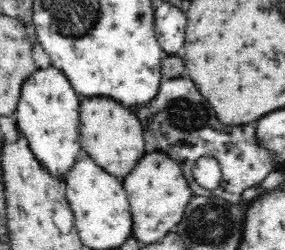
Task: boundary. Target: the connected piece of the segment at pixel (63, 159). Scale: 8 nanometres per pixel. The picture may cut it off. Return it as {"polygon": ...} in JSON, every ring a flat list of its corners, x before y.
{"polygon":[[57,68,38,70,22,84,21,98,17,104,17,127,27,140,34,158,50,176,65,180,82,153,78,110,82,98,76,95,66,76]]}

